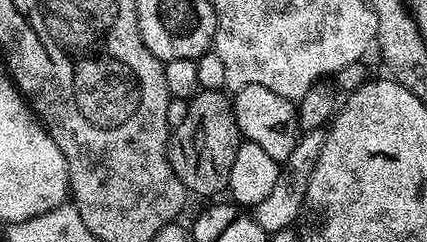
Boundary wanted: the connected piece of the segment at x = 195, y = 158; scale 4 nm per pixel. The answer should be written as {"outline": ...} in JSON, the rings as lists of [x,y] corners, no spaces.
{"outline":[[[206,90],[200,91],[199,95],[192,96],[188,106],[187,113],[185,114],[185,119],[181,122],[181,126],[177,126],[170,133],[170,149],[169,155],[171,158],[171,165],[173,166],[173,170],[175,171],[175,176],[177,178],[181,178],[181,182],[186,186],[188,193],[194,194],[195,192],[199,196],[211,196],[207,198],[215,198],[218,192],[221,194],[227,192],[227,187],[229,186],[229,173],[233,171],[233,158],[237,158],[237,150],[239,149],[239,145],[241,143],[241,137],[239,135],[239,127],[237,126],[237,122],[235,121],[235,105],[233,103],[232,97],[226,91],[220,90],[217,92],[208,92]]]}

